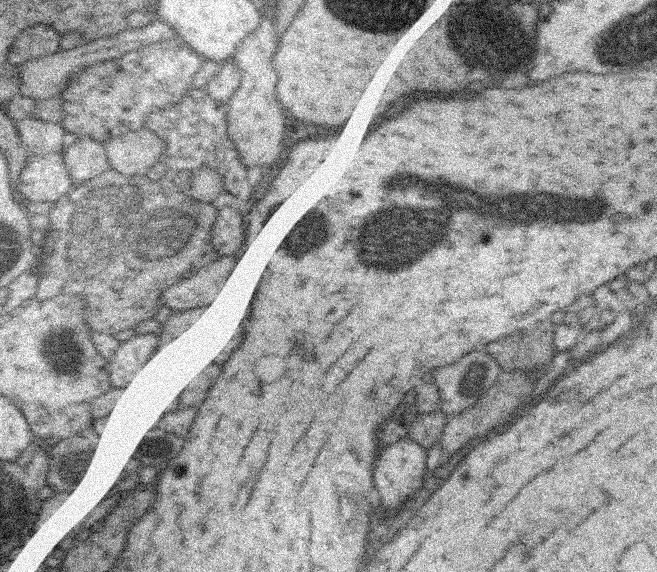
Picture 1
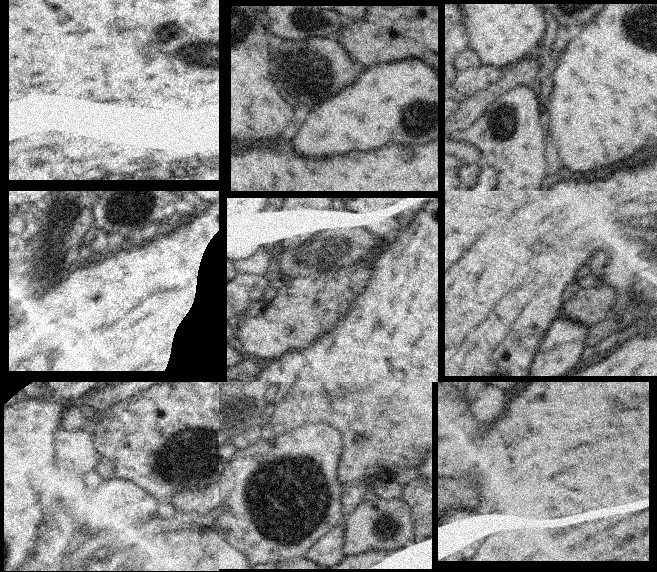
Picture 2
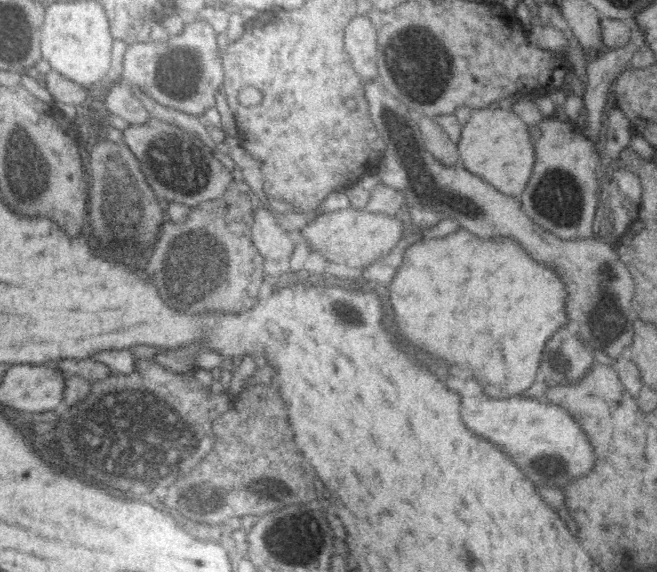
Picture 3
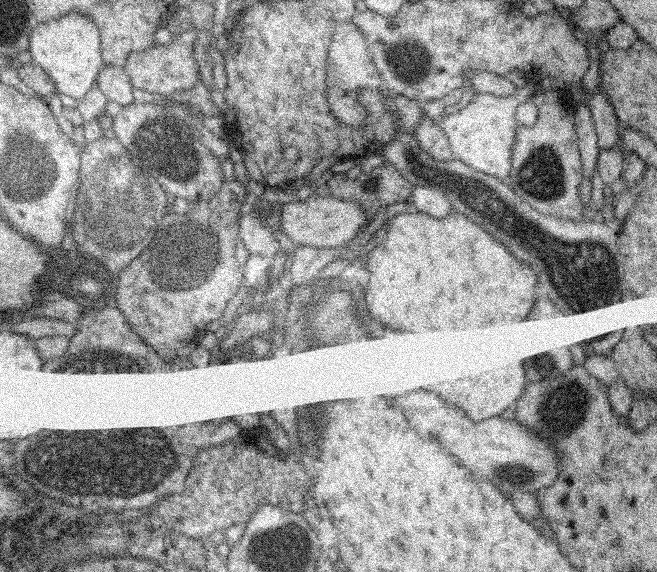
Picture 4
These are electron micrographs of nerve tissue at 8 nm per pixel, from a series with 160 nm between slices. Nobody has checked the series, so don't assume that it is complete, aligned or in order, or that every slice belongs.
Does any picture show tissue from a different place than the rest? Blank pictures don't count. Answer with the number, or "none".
none

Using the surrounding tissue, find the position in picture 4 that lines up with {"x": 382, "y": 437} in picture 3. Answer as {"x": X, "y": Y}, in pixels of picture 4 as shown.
{"x": 384, "y": 455}

